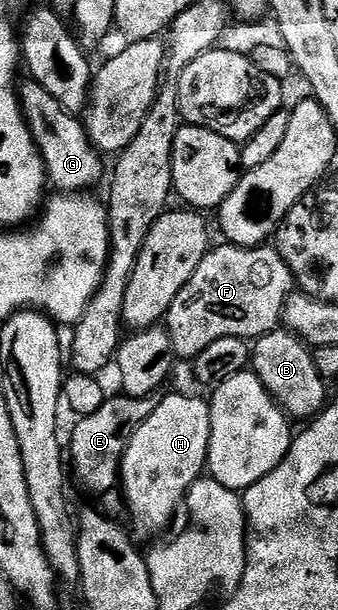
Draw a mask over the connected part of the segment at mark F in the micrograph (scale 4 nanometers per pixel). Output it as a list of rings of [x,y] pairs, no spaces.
[[[220,244],[220,247],[209,249],[208,255],[198,264],[198,272],[190,276],[186,288],[174,296],[166,319],[166,329],[177,359],[194,360],[214,340],[223,338],[242,338],[255,340],[269,334],[281,325],[284,317],[284,305],[294,293],[294,279],[286,260],[271,245],[246,247],[231,244]]]

